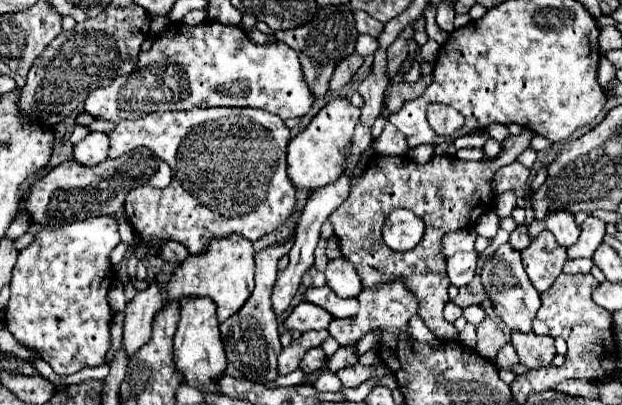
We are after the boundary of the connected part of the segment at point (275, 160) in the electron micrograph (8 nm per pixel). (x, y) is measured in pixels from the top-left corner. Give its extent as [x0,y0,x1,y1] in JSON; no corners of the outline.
[109,107,295,253]

